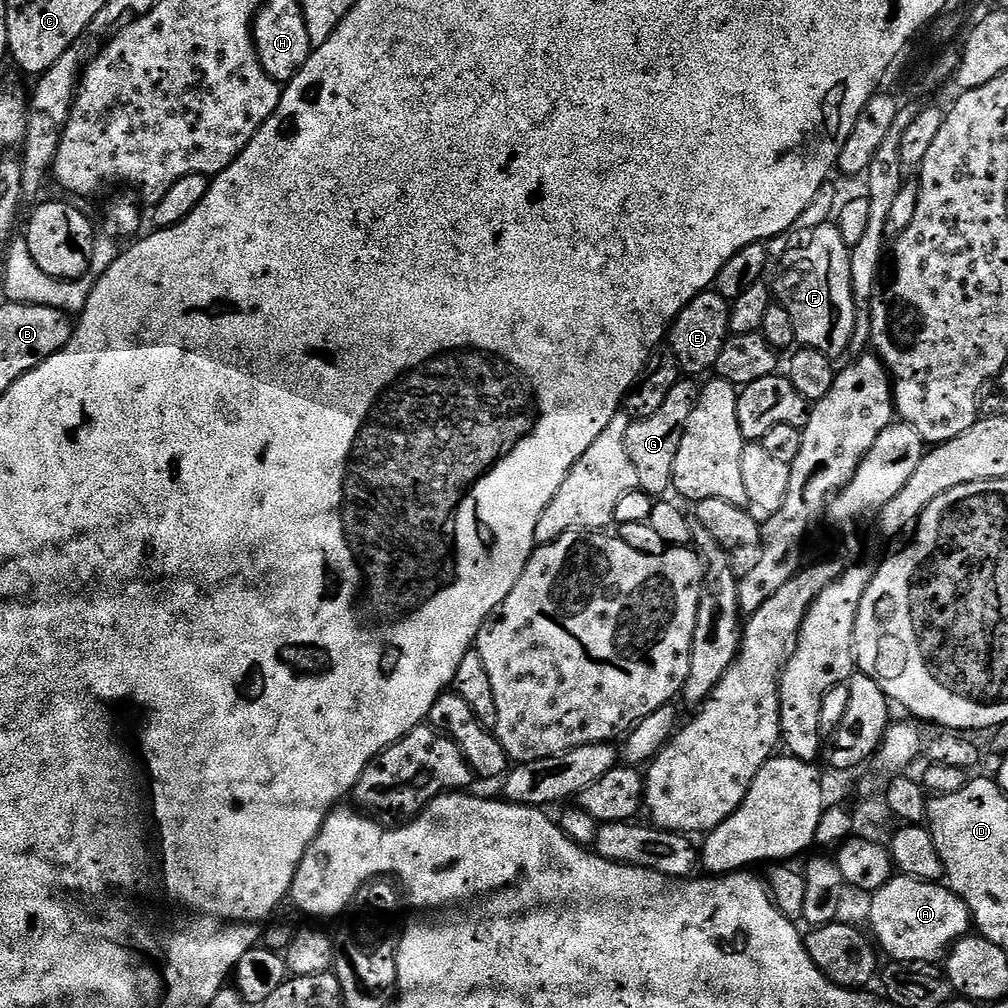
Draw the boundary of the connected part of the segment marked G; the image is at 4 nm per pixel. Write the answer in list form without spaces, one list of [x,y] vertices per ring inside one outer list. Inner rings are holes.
[[[681,378],[670,389],[666,402],[655,414],[641,420],[633,419],[626,430],[626,454],[630,454],[630,462],[634,462],[634,471],[638,473],[638,489],[651,498],[660,498],[664,491],[672,488],[674,474],[674,458],[678,458],[678,446],[682,446],[682,434],[686,430],[686,422],[690,422],[690,414],[700,397],[702,384],[696,378]]]

